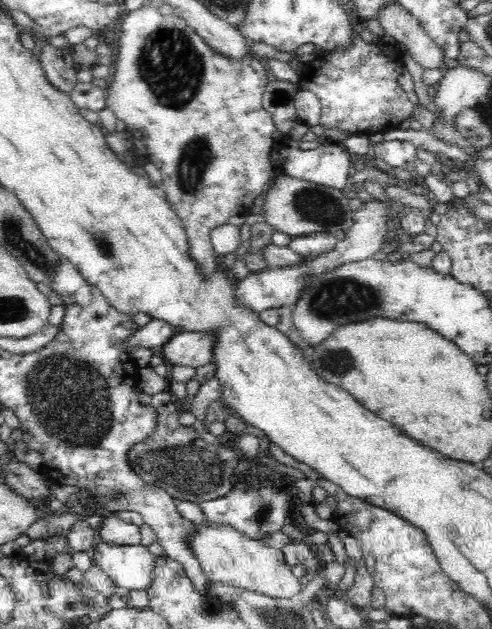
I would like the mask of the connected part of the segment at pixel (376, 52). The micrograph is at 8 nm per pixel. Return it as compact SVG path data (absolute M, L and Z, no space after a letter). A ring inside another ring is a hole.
M356 32L353 33L353 47L349 51L333 51L333 53L317 55L314 60L303 63L303 73L298 77L298 84L301 90L312 91L319 98L322 112L320 125L323 128L337 129L350 136L370 136L379 131L388 132L397 129L403 121L407 121L412 116L414 105L397 81L404 68L403 52L397 45L381 41L365 42Z

